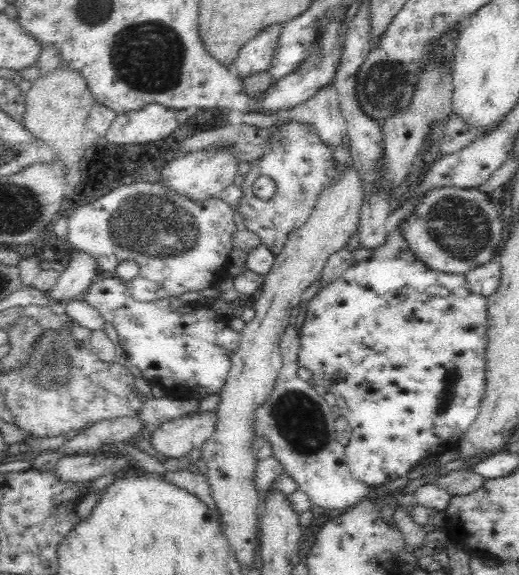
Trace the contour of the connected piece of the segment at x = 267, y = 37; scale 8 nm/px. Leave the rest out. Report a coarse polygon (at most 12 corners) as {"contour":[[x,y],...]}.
{"contour":[[282,23],[268,25],[235,58],[241,79],[269,70]]}

